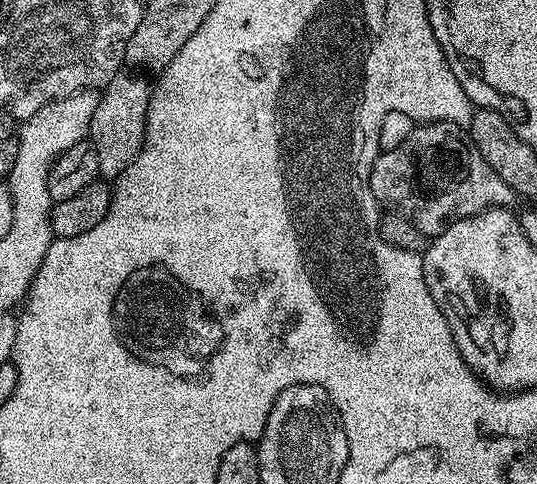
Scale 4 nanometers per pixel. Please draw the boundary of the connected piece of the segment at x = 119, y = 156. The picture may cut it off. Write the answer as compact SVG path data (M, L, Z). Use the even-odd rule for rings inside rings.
M121 72L106 84L102 93L97 97L94 116L90 120L88 129L88 138L94 144L94 152L98 152L98 168L100 169L100 178L104 180L115 180L125 168L132 163L138 156L138 152L144 143L144 129L148 119L148 103L150 101L150 86L144 78L139 78L139 73Z

